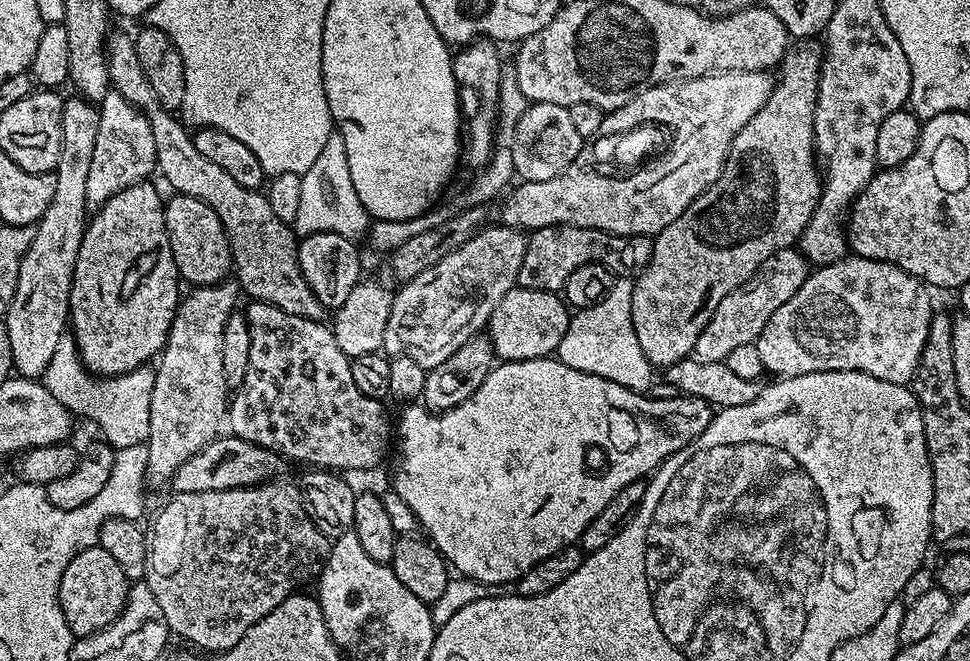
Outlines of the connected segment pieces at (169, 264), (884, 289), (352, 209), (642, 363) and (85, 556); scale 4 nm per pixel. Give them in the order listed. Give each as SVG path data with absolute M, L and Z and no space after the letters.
M152 182L135 184L118 194L114 194L103 204L95 209L94 215L87 221L82 246L78 250L78 258L74 266L74 278L72 279L72 289L70 290L70 302L68 303L68 314L70 317L70 332L76 342L76 351L80 354L80 361L93 376L107 378L110 376L121 376L127 372L133 372L136 368L145 367L149 363L148 359L159 357L164 351L164 343L168 337L168 331L172 325L172 319L176 313L177 306L182 299L182 281L180 272L176 269L174 254L170 250L170 238L166 234L166 222L164 221L165 197L160 197L158 189Z
M855 254L845 255L844 259L838 262L817 267L806 278L806 282L802 282L798 294L794 294L794 298L790 298L790 302L784 303L783 306L778 306L778 310L774 310L770 322L766 322L762 334L756 340L758 354L762 354L762 362L765 369L769 373L776 372L772 374L780 378L801 376L811 372L865 372L874 378L882 378L882 382L911 385L912 376L918 370L918 362L922 358L922 350L926 346L926 338L930 334L930 322L934 315L932 300L928 297L927 291L929 292L929 289L924 281L919 280L917 276L910 275L906 270L902 270L890 262L862 258Z
M339 130L333 131L321 143L316 153L318 159L314 161L314 166L310 166L310 170L303 172L300 178L302 202L298 202L298 214L294 225L297 237L329 232L342 234L342 238L353 242L363 241L369 229L370 217L358 198L358 190L354 190L354 182L350 182L350 162L346 162L344 136Z
M617 278L610 294L589 308L581 308L569 319L566 334L557 346L554 356L574 370L618 382L635 392L647 393L654 383L654 369L649 364L642 346L638 346L638 334L632 325L632 286L628 278Z
M102 547L82 550L64 569L60 583L60 605L62 614L70 626L73 637L89 636L114 622L123 610L128 597L130 582L122 574L122 566L114 562Z

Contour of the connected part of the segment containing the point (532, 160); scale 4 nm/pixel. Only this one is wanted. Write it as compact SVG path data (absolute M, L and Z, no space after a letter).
M529 103L513 131L513 158L515 175L521 181L546 182L566 170L581 155L582 138L570 122L568 109L557 104Z

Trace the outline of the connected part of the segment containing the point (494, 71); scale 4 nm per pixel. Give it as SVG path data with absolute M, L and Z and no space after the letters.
M483 38L465 44L452 57L456 88L460 92L460 110L466 117L466 135L462 140L462 156L477 166L488 163L496 142L497 112L499 110L500 81L506 69L500 65L500 52L495 43Z

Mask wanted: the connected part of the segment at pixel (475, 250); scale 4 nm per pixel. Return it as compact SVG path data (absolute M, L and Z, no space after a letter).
M492 227L481 228L478 235L470 238L470 242L466 242L466 246L454 250L454 254L446 254L446 258L430 266L430 270L422 270L418 278L403 285L393 295L390 322L386 322L386 338L383 346L383 351L389 357L414 358L418 366L431 370L446 362L446 358L450 358L450 354L454 354L454 350L458 350L462 342L487 329L488 320L494 314L494 306L498 306L498 302L506 298L510 289L517 287L518 270L522 270L522 258L526 255L528 245L528 236L521 229Z

